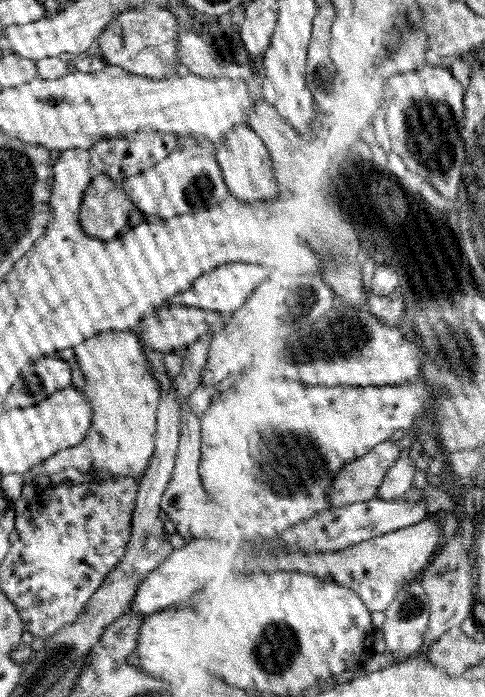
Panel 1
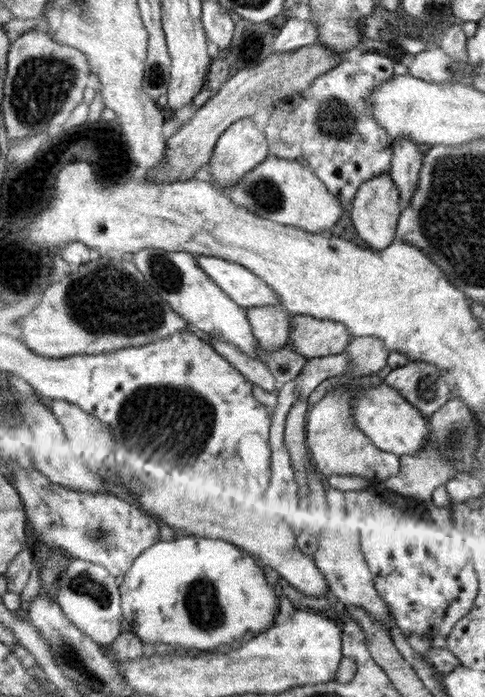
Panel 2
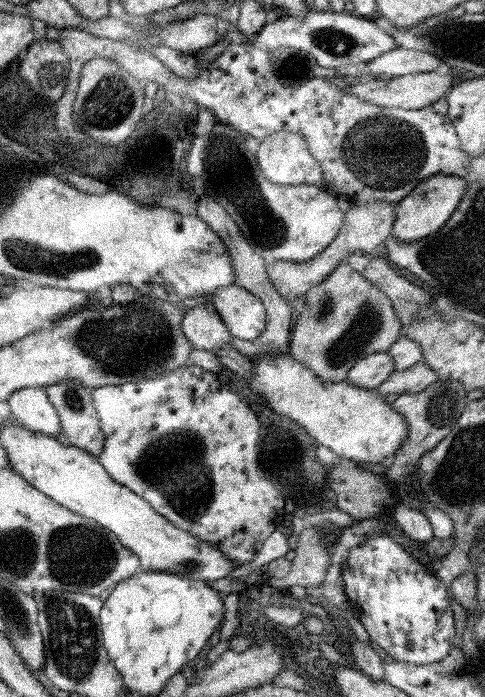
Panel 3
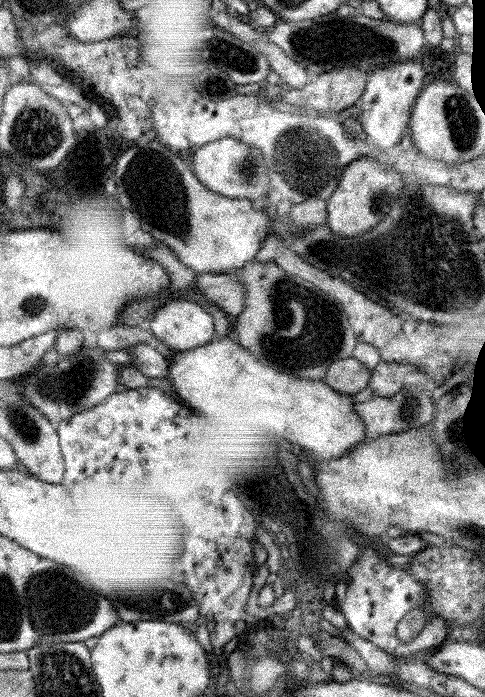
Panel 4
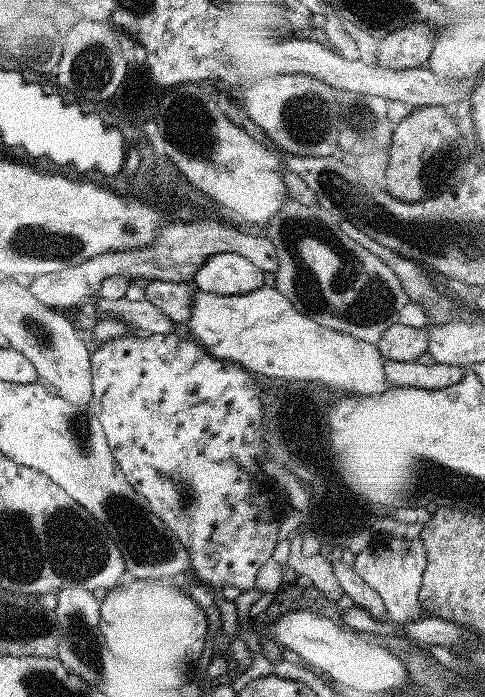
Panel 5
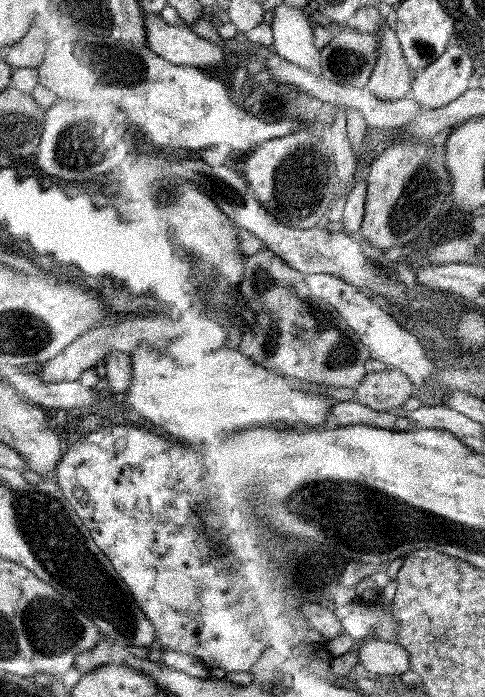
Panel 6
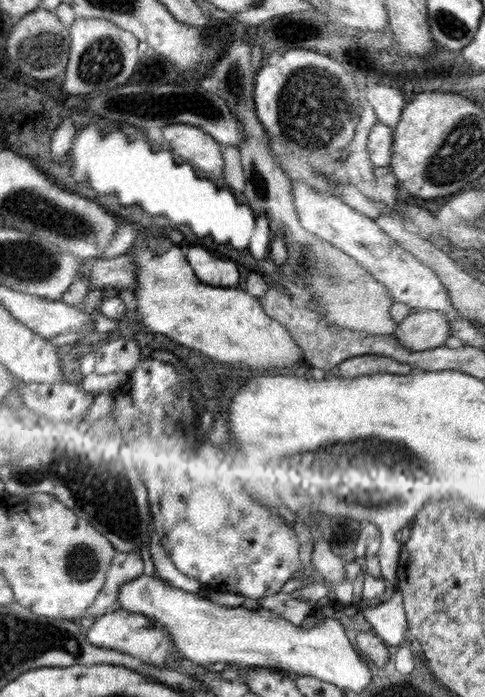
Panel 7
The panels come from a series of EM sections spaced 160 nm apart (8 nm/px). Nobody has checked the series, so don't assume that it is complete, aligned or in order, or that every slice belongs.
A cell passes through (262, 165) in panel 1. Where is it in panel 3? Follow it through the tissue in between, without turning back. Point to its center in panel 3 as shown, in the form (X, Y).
(285, 158)

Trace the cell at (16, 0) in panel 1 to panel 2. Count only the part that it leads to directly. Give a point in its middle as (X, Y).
(473, 7)

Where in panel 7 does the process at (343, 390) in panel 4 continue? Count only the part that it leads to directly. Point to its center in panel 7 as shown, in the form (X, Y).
(426, 329)

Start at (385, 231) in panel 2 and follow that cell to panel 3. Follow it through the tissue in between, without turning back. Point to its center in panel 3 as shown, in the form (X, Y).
(422, 213)

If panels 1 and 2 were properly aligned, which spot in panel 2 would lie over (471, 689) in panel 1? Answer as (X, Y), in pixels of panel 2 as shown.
(30, 668)

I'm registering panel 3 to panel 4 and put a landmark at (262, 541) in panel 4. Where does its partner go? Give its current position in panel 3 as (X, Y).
(280, 522)

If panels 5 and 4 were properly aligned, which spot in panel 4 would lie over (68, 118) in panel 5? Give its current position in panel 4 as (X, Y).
(14, 178)

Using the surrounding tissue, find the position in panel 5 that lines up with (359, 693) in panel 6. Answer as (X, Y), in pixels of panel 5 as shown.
(368, 647)

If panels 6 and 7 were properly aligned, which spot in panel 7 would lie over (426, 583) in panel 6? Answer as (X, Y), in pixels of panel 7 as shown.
(441, 543)

